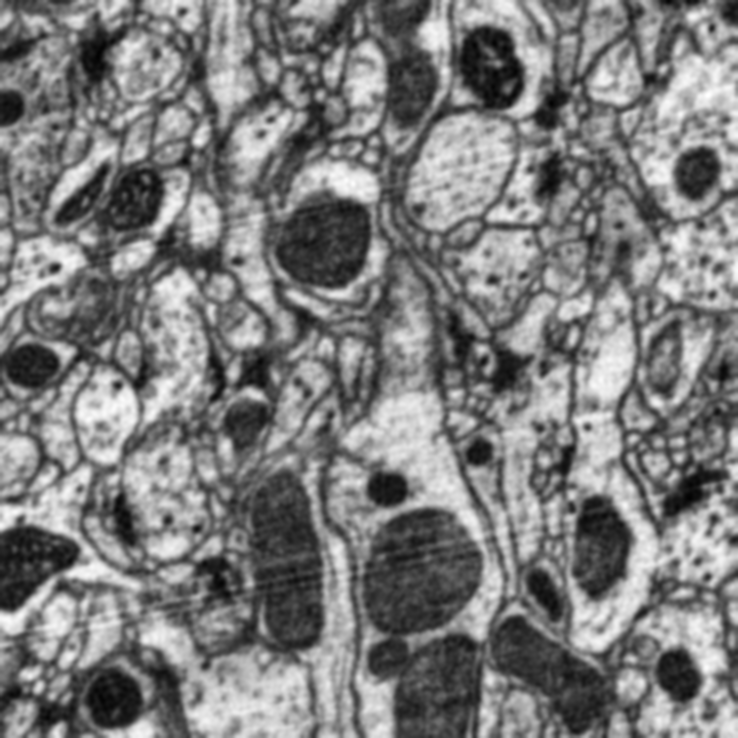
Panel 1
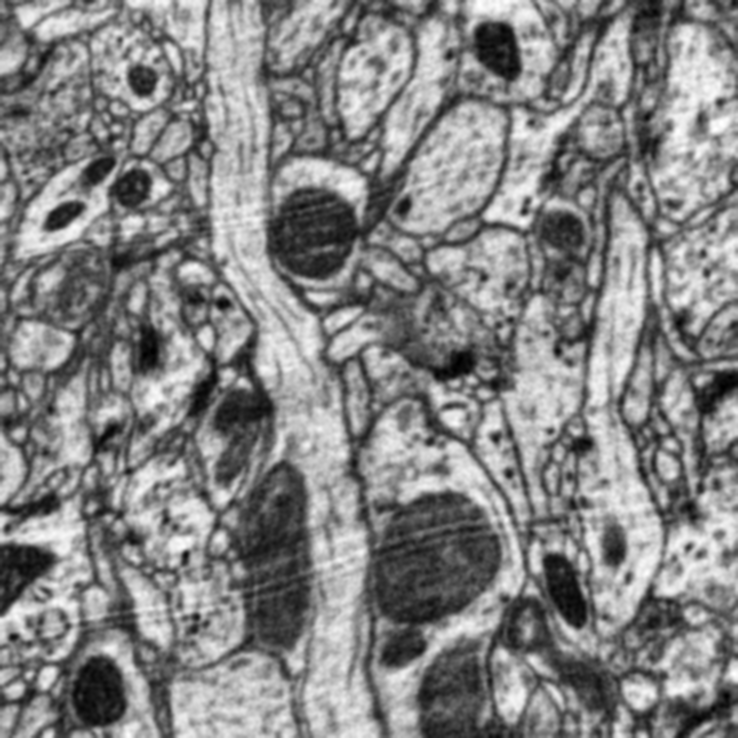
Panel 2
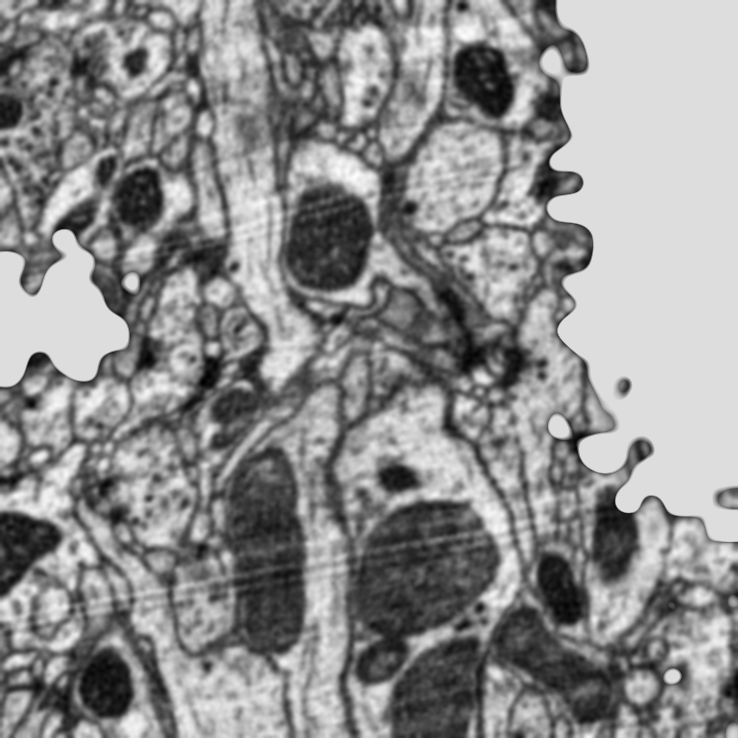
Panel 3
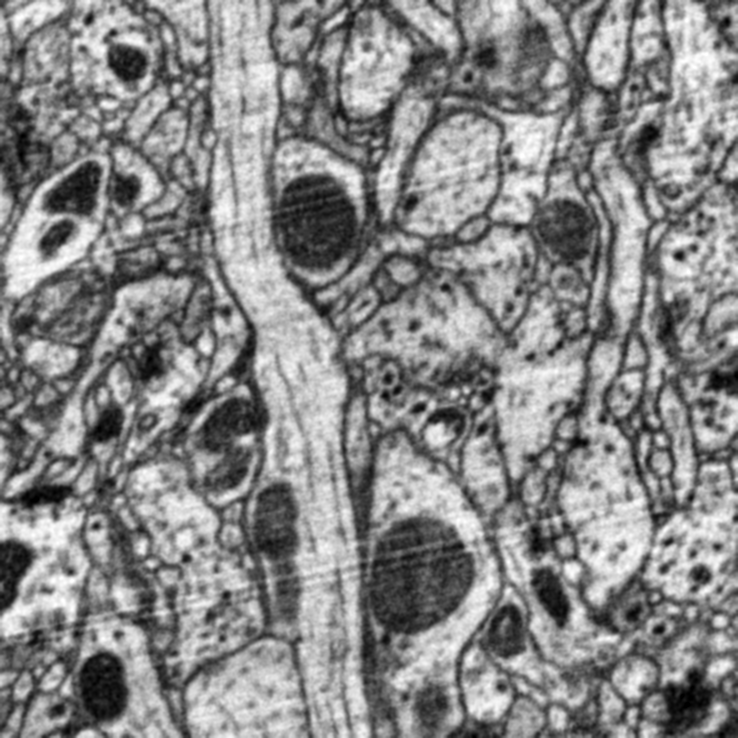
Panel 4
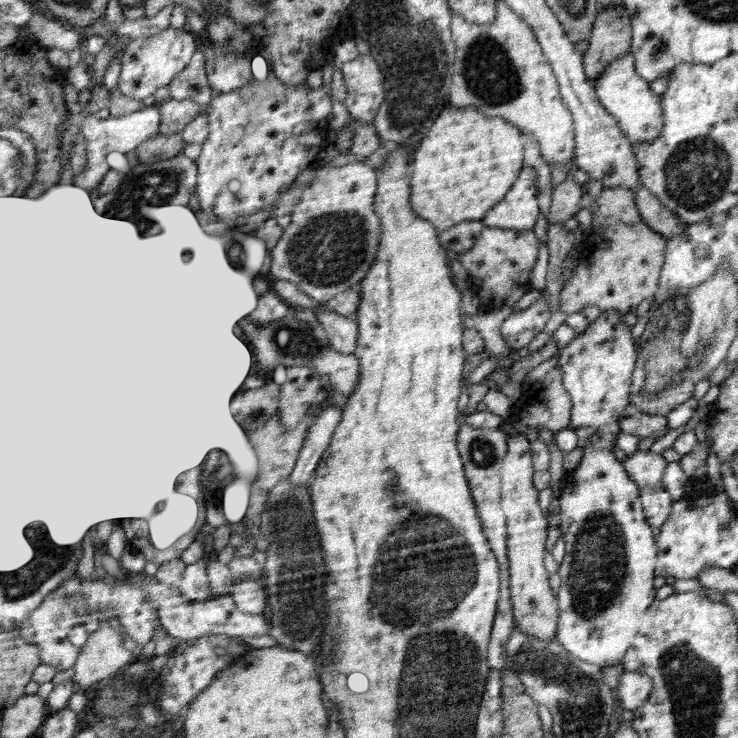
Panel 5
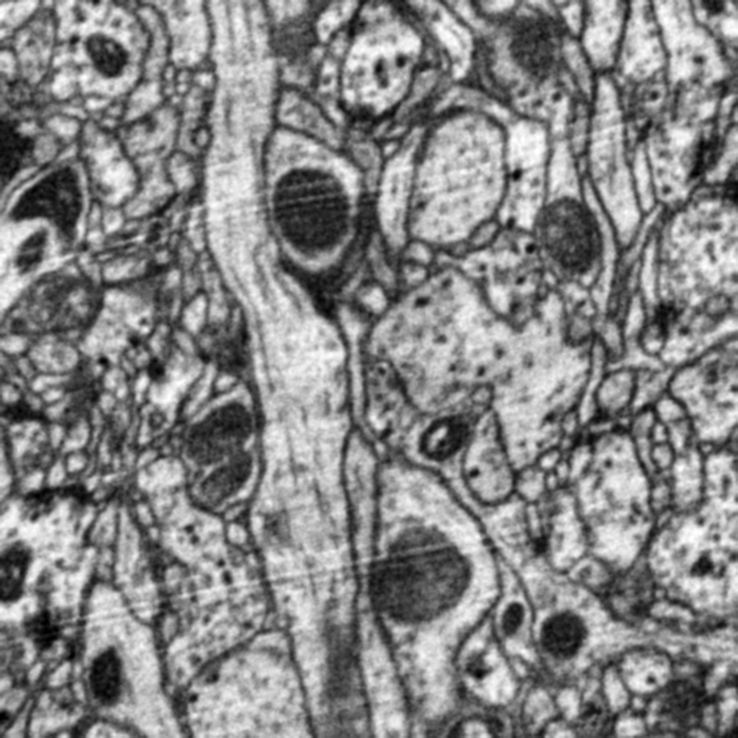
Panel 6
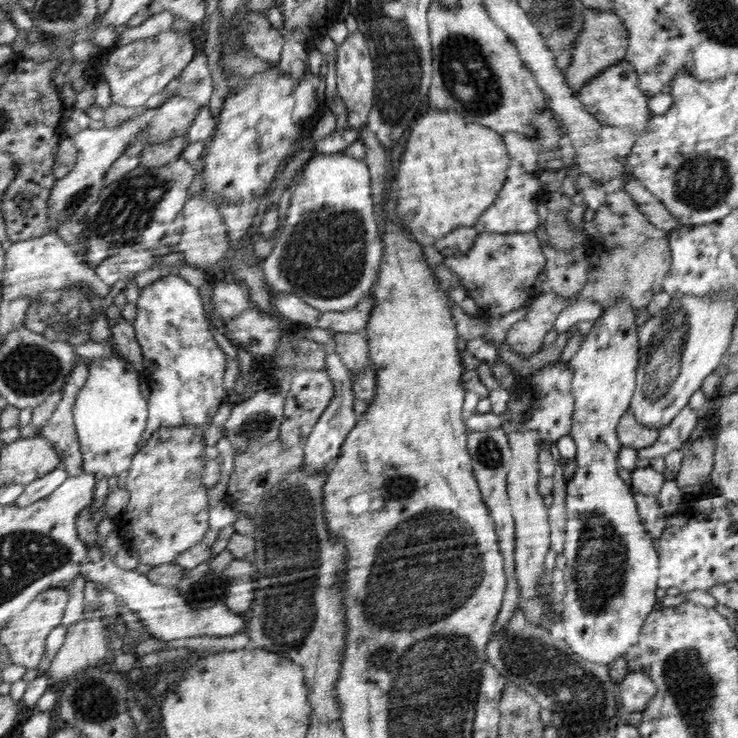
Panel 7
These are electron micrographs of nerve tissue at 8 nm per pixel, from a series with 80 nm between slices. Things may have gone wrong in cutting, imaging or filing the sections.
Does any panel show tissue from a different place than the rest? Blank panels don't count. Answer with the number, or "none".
none

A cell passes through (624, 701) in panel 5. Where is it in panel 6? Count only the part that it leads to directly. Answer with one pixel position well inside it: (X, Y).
(645, 672)

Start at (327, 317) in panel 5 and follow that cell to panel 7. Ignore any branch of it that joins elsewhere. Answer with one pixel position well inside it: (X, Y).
(353, 347)

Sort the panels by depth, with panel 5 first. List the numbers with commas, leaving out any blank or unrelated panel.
5, 7, 1, 3, 2, 4, 6

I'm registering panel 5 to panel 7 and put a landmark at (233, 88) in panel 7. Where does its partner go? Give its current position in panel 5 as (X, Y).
(228, 102)

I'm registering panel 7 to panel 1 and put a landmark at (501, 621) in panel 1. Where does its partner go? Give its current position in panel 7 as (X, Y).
(502, 623)

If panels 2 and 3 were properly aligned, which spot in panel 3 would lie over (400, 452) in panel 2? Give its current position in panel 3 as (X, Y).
(399, 458)

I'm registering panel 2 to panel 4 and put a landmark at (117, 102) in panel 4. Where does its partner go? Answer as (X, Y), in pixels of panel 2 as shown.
(128, 111)

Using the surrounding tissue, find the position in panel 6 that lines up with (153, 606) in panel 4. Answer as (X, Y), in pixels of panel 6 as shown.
(158, 603)

